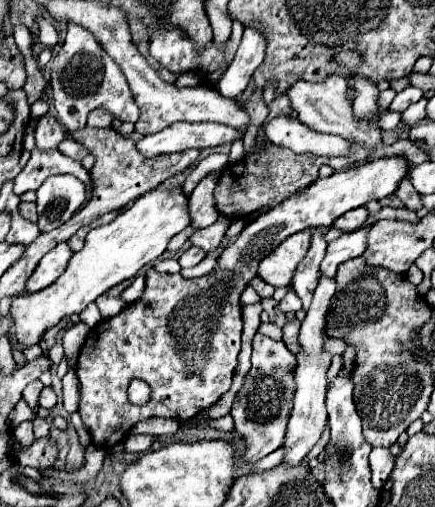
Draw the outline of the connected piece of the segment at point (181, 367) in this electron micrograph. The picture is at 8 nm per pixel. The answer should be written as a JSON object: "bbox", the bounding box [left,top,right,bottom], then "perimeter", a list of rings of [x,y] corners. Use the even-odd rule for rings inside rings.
{"bbox":[75,156,407,450],"perimeter":[[[391,156],[391,158],[379,158],[379,160],[373,160],[373,158],[371,158],[371,160],[365,160],[365,162],[361,162],[361,164],[351,166],[351,168],[347,168],[347,170],[333,172],[329,178],[317,178],[315,184],[307,186],[303,192],[295,192],[295,196],[289,196],[287,200],[283,200],[283,204],[279,204],[279,208],[271,208],[271,210],[263,212],[259,218],[255,218],[253,222],[249,222],[249,224],[243,228],[243,232],[237,236],[235,244],[229,244],[229,246],[221,252],[221,256],[219,256],[219,258],[221,258],[221,262],[219,262],[219,278],[217,278],[217,272],[215,272],[215,270],[213,270],[211,274],[207,274],[207,276],[187,280],[187,278],[183,278],[181,274],[159,274],[155,268],[149,268],[147,274],[145,274],[145,292],[143,292],[143,296],[141,296],[139,300],[135,300],[133,304],[129,304],[127,308],[123,308],[117,316],[109,318],[109,320],[107,320],[107,328],[102,327],[102,322],[97,325],[97,328],[95,326],[94,329],[89,332],[87,342],[83,344],[81,354],[79,354],[79,358],[77,358],[75,374],[77,374],[79,382],[81,382],[79,414],[81,414],[81,420],[83,420],[87,432],[89,432],[89,436],[91,436],[91,442],[93,442],[95,446],[101,446],[101,448],[107,450],[107,448],[111,448],[111,446],[115,446],[115,444],[125,442],[127,436],[129,436],[129,432],[131,432],[131,428],[133,428],[137,422],[141,422],[141,420],[147,420],[147,418],[153,418],[153,416],[161,416],[161,418],[173,418],[173,420],[179,420],[179,422],[181,422],[181,420],[191,420],[191,418],[195,418],[197,414],[201,414],[205,408],[213,406],[213,404],[229,390],[229,386],[231,386],[233,370],[235,370],[235,366],[237,366],[237,356],[239,356],[239,350],[241,350],[241,330],[243,330],[243,312],[241,312],[241,300],[239,300],[239,298],[241,298],[241,292],[249,286],[249,282],[257,276],[257,270],[259,270],[261,260],[263,260],[265,256],[269,256],[283,240],[287,240],[287,238],[293,236],[295,232],[311,230],[311,228],[319,228],[319,226],[331,226],[331,224],[333,224],[341,214],[345,214],[347,210],[365,206],[365,204],[371,202],[371,200],[381,200],[381,198],[393,194],[393,192],[397,190],[399,182],[401,182],[401,178],[405,176],[405,172],[407,172],[407,160],[405,160],[403,156]],[[133,378],[145,380],[145,382],[151,386],[151,402],[149,402],[147,406],[131,406],[131,402],[127,400],[127,386],[129,386],[129,382],[131,382]]]}

